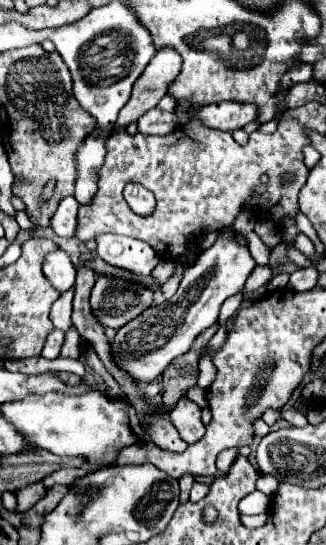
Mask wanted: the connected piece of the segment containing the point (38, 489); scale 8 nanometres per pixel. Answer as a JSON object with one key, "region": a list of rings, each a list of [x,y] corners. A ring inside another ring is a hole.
{"region":[[[34,483],[34,485],[28,485],[24,487],[22,491],[18,489],[16,491],[16,497],[18,497],[18,509],[16,511],[26,511],[30,509],[32,505],[36,505],[40,499],[44,499],[48,495],[48,489],[44,489],[42,483]]]}

